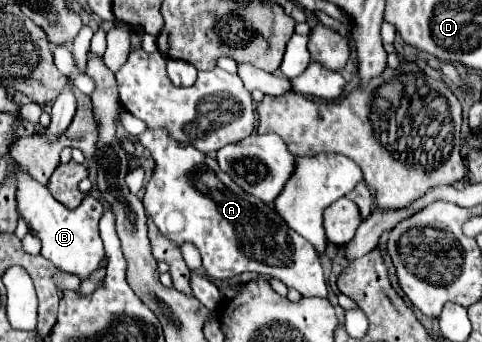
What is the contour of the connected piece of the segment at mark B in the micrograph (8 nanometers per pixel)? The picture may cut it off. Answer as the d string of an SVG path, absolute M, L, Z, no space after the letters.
M27 173L17 175L19 187L17 187L17 205L19 215L27 221L33 235L37 235L43 243L41 255L47 257L53 265L57 265L65 273L77 275L81 281L87 281L93 271L99 269L101 261L105 259L103 241L99 237L99 219L103 215L103 205L99 199L87 195L77 209L63 207L49 189L35 179L31 179Z

